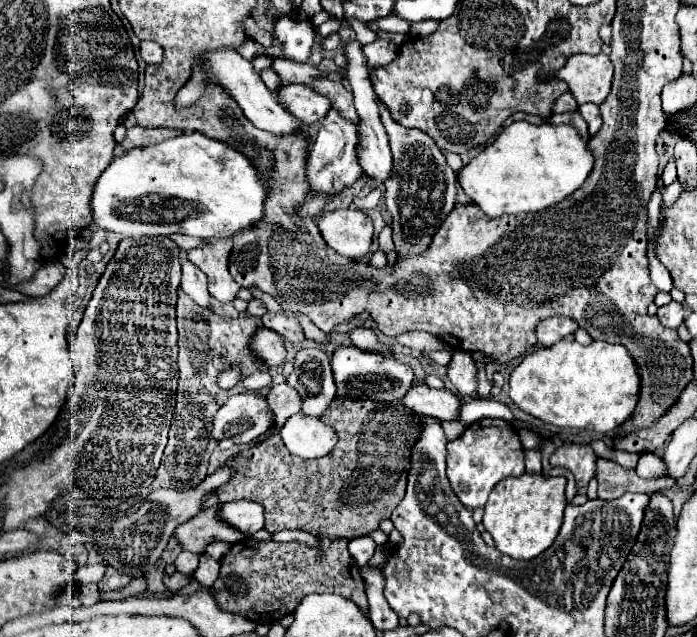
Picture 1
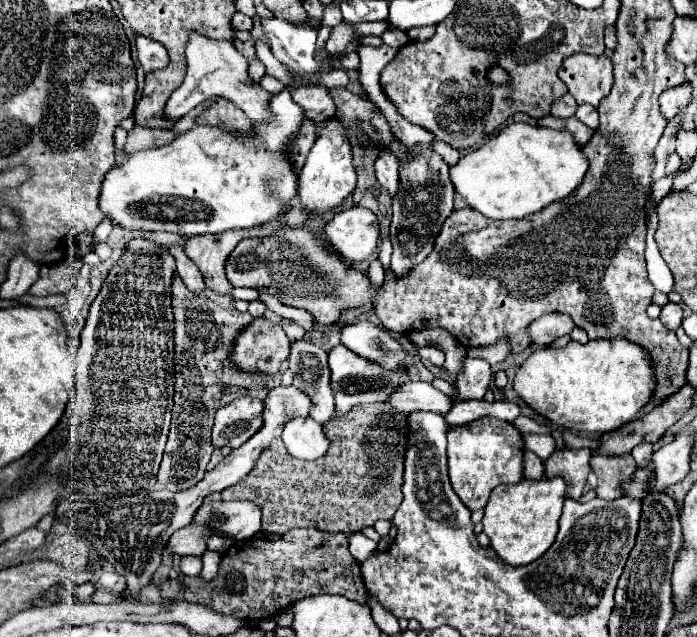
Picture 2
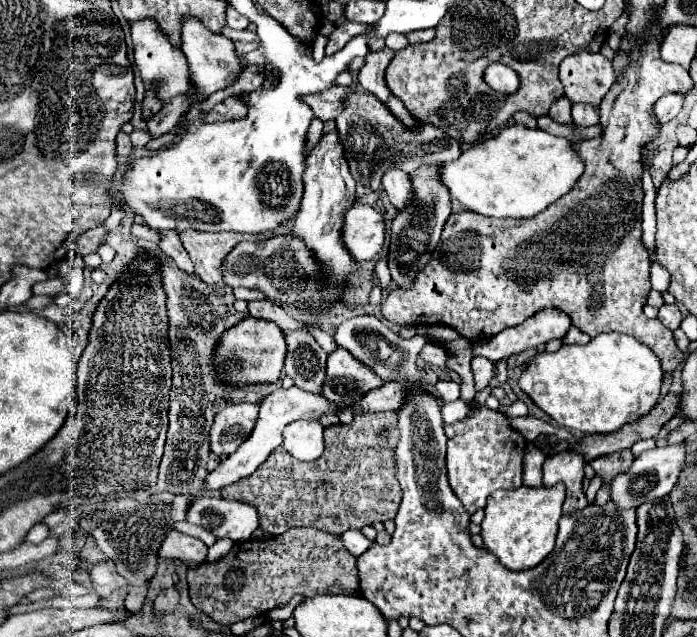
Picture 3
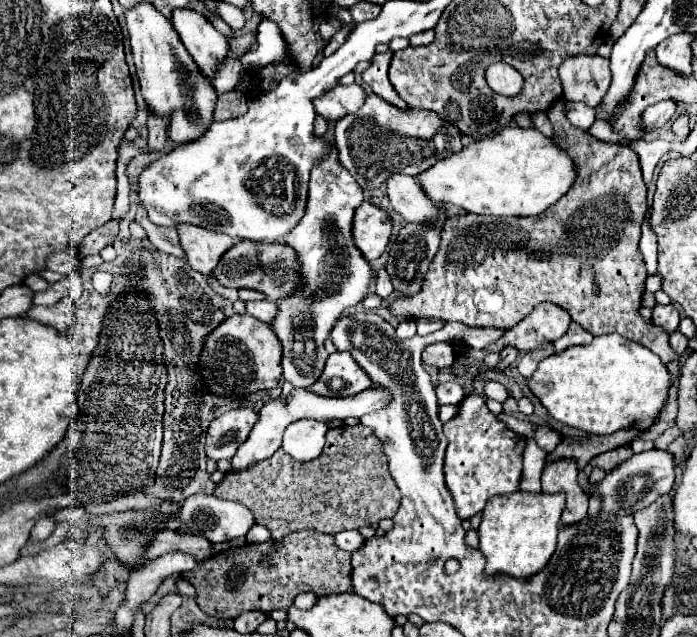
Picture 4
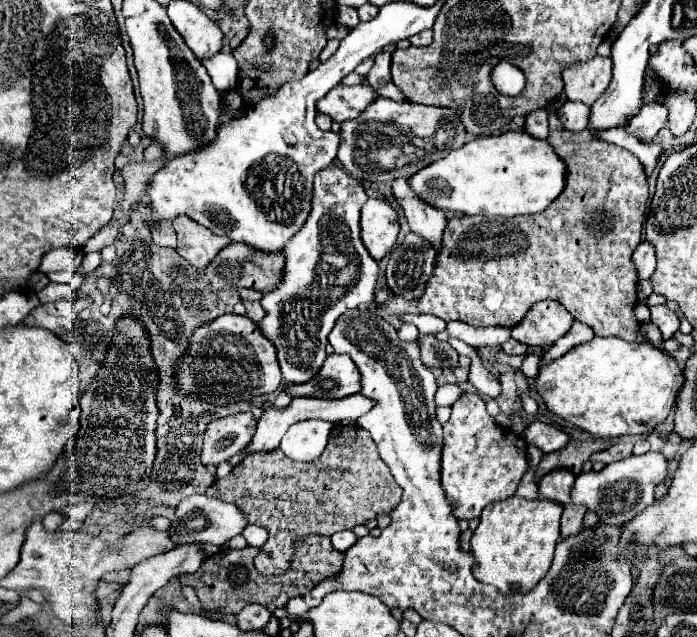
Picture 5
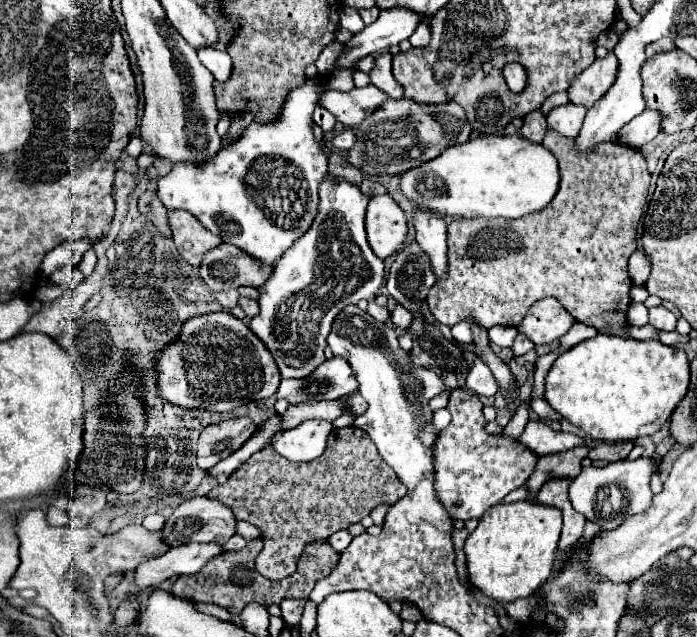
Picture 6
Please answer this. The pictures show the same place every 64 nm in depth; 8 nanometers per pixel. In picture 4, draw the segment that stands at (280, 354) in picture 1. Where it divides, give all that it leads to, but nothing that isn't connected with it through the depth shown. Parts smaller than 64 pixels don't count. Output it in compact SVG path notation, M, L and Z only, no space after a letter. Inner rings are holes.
M248 314L230 316L204 338L198 376L200 380L208 380L208 392L216 392L214 396L232 396L236 394L236 388L240 398L252 392L272 390L278 386L282 376L280 342L268 324Z

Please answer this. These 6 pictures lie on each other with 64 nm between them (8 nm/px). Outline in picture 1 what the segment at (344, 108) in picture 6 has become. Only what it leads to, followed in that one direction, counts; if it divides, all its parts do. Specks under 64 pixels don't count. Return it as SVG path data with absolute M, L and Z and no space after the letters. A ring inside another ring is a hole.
M304 84L282 86L278 90L278 100L286 106L286 110L290 110L290 114L294 114L304 124L322 122L332 108L326 96L318 94L316 90Z

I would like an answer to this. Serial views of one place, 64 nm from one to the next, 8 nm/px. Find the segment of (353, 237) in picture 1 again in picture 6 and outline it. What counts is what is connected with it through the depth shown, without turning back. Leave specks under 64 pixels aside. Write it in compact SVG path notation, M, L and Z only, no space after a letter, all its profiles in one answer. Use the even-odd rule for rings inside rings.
M390 194L374 196L370 200L366 212L366 234L370 248L380 260L386 260L396 254L406 242L406 214Z

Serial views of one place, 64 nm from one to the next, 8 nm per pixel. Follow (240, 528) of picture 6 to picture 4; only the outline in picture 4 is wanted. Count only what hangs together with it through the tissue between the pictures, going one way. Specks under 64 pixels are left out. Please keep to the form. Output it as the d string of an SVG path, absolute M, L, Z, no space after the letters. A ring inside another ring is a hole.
M254 524L254 526L248 530L248 534L246 534L246 540L248 540L248 542L252 542L252 544L260 544L260 542L266 542L266 540L270 540L270 532L268 532L264 526L258 526L258 524Z

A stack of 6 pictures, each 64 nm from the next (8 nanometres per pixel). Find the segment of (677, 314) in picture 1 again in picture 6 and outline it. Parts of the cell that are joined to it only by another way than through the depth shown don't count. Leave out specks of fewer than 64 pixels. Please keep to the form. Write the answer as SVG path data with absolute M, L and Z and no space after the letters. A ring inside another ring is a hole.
M654 306L648 310L650 314L650 324L656 328L656 330L674 330L676 328L676 316L664 308L664 306Z

